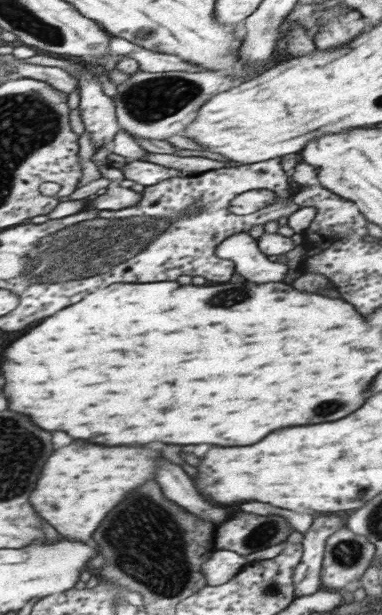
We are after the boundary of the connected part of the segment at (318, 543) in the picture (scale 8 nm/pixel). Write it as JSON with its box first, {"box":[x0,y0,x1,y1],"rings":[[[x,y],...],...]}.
{"box":[294,513,347,597],"rings":[[[338,513],[322,514],[316,518],[302,544],[305,553],[297,572],[294,573],[297,597],[314,594],[323,588],[321,572],[328,539],[347,527],[347,520]]]}

